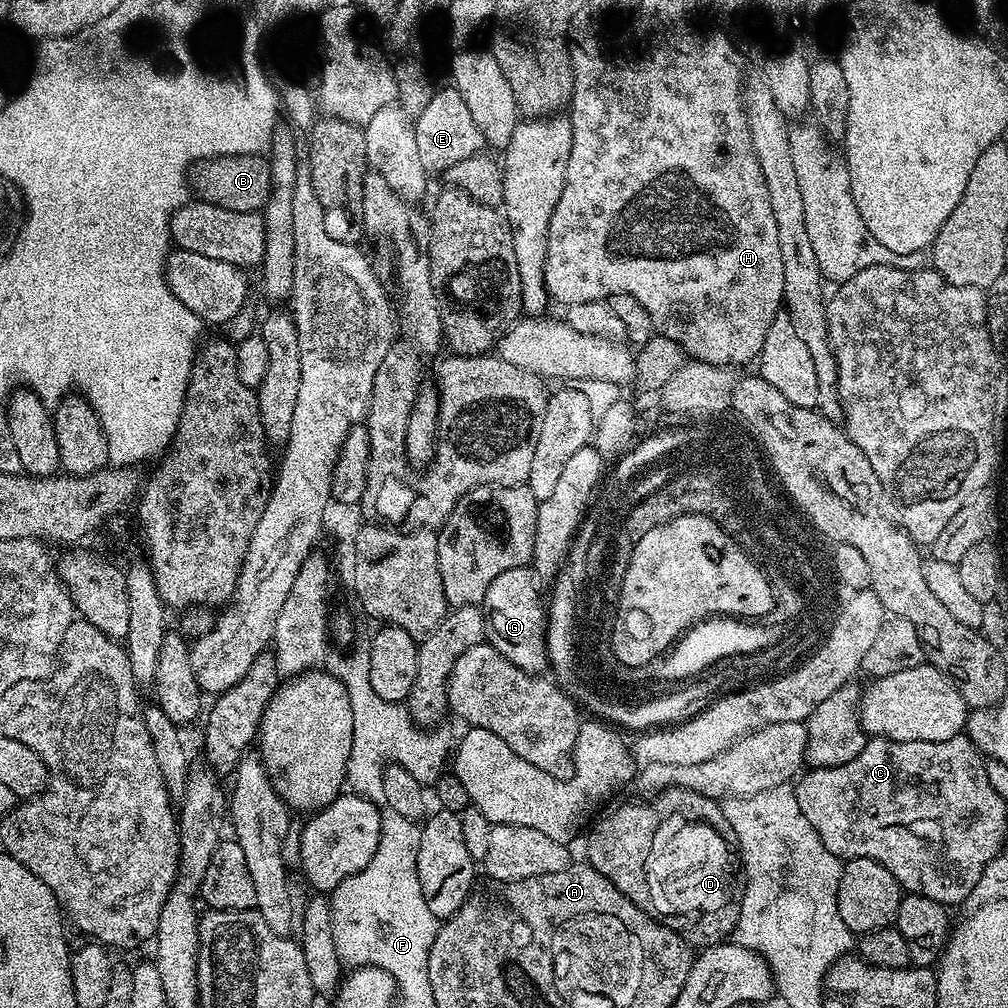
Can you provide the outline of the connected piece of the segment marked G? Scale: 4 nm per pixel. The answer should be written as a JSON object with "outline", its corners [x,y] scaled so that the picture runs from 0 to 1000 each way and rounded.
{"outline":[[[521,562],[502,565],[502,569],[494,569],[490,577],[486,577],[486,585],[482,585],[479,597],[480,630],[494,649],[498,649],[514,665],[536,669],[545,662],[543,629],[544,612],[542,595],[536,592],[537,580],[528,572],[527,563]]]}

